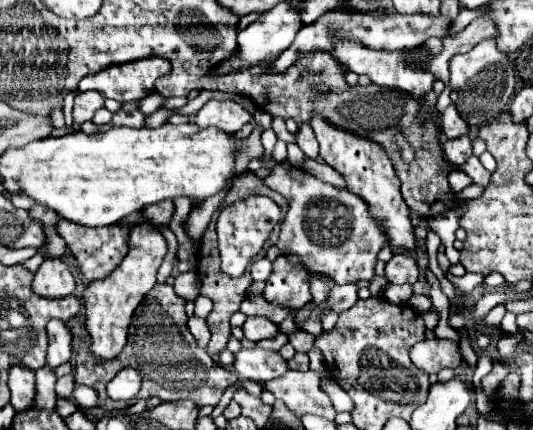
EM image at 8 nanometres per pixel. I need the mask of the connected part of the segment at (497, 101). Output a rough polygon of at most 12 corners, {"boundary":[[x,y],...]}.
{"boundary":[[495,39],[451,59],[451,101],[469,127],[509,107],[517,77]]}

